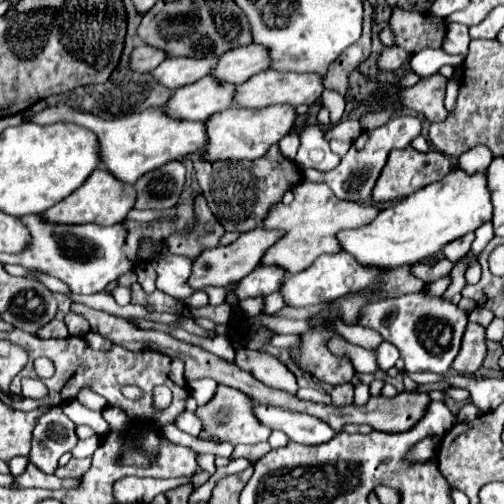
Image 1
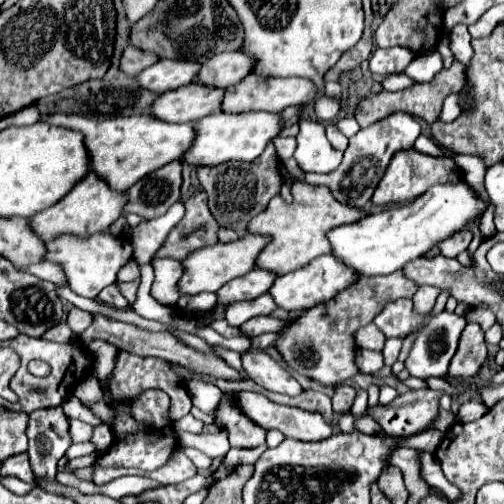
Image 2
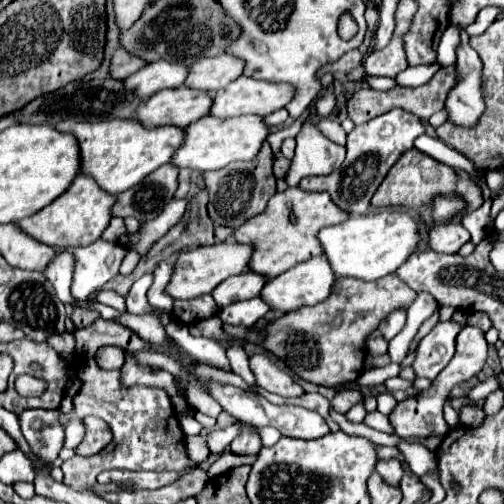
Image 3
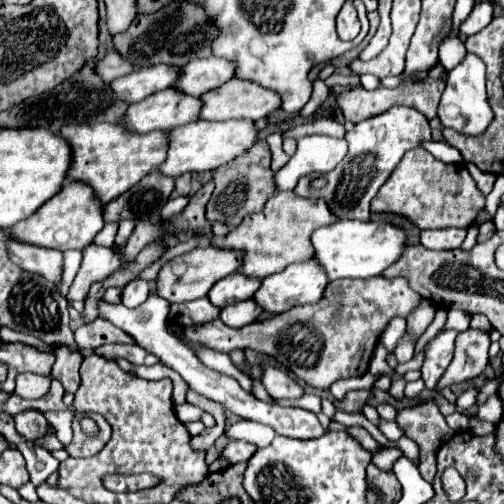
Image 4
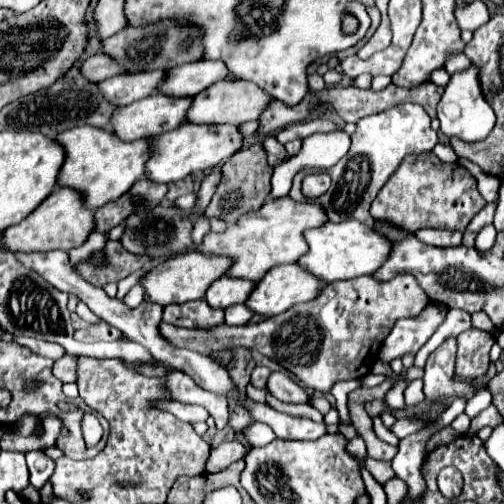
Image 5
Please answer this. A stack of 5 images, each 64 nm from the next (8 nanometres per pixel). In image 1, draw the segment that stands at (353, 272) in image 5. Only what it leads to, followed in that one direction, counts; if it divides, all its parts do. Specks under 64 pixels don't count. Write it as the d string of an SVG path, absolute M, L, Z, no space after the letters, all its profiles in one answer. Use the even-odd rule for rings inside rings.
M454 168L440 182L428 184L402 202L384 208L370 224L344 230L336 238L340 240L340 248L354 256L360 264L368 268L392 270L396 266L408 266L432 258L444 248L444 244L474 232L490 218L492 202L486 188L486 174L468 176L466 172Z

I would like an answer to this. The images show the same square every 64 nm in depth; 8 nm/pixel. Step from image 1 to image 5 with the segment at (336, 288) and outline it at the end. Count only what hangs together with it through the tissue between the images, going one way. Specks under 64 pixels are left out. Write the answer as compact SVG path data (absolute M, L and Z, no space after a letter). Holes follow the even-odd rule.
M296 264L276 266L256 284L246 300L246 306L264 318L286 312L298 302L308 302L318 296L322 282Z

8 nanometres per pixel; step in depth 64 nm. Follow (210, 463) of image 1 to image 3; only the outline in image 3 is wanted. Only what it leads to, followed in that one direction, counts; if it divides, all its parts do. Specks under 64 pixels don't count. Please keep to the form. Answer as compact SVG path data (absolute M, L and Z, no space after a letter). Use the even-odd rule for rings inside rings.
M199 434L196 436L187 436L186 440L186 451L194 462L201 464L209 456L209 450L206 446L206 436Z

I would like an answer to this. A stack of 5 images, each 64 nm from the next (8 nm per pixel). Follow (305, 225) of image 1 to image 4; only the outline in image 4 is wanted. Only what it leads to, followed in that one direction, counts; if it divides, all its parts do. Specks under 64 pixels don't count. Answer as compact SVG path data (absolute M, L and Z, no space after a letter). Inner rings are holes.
M276 192L262 212L244 216L240 228L230 230L226 236L214 236L210 244L224 250L240 250L242 264L238 272L262 280L274 272L284 270L292 262L306 262L308 258L312 258L314 248L310 244L310 234L316 228L328 226L332 222L336 222L336 218L330 214L322 198L308 200L294 196L294 192Z

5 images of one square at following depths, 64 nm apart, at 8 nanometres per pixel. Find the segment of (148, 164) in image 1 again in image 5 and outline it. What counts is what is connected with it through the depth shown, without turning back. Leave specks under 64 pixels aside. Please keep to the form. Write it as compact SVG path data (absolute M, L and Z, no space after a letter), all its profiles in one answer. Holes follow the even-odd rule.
M70 128L64 130L56 142L64 148L66 158L60 168L58 186L72 188L84 196L84 206L90 210L96 210L110 200L116 200L124 192L130 190L130 186L144 176L144 164L150 158L150 140L134 140L134 142L122 142L120 138L112 136L112 132L100 130L100 128Z

